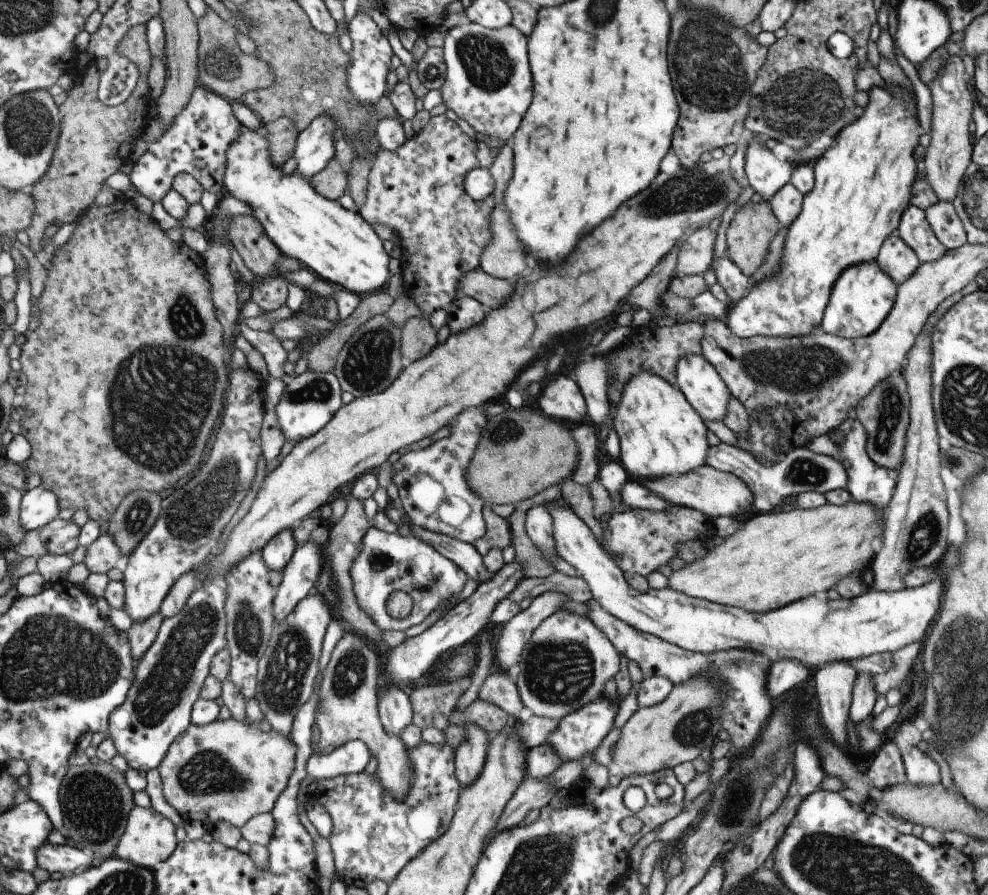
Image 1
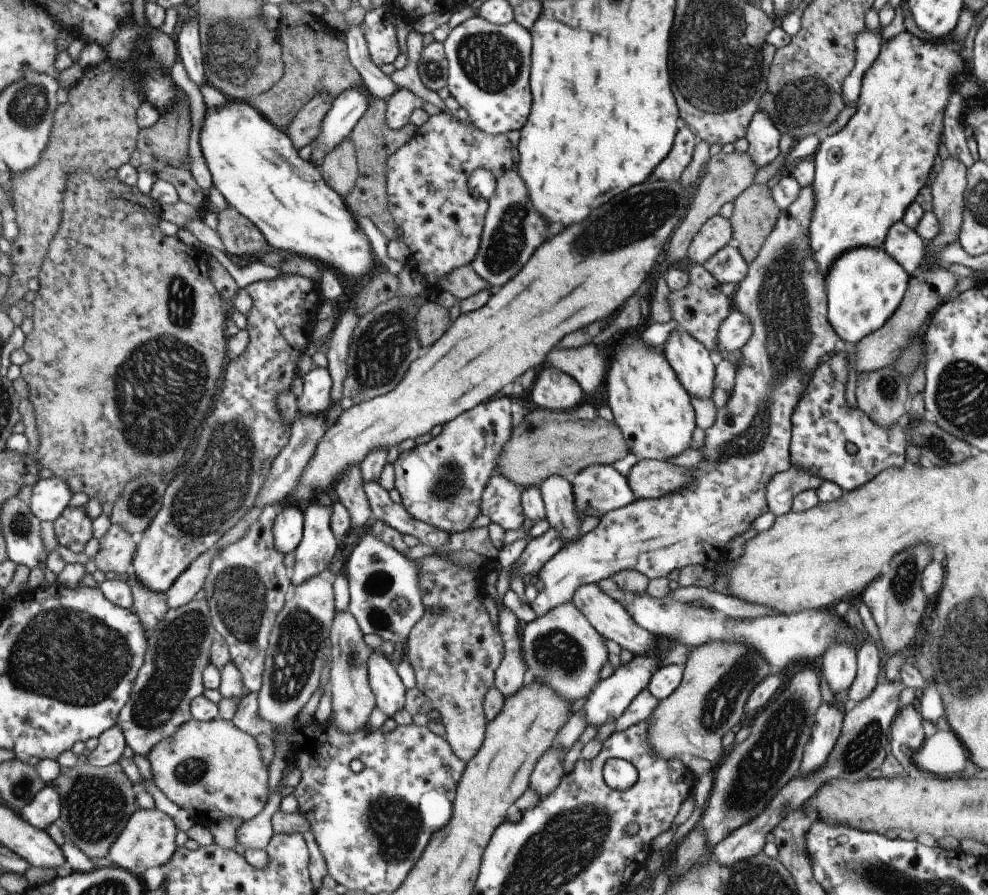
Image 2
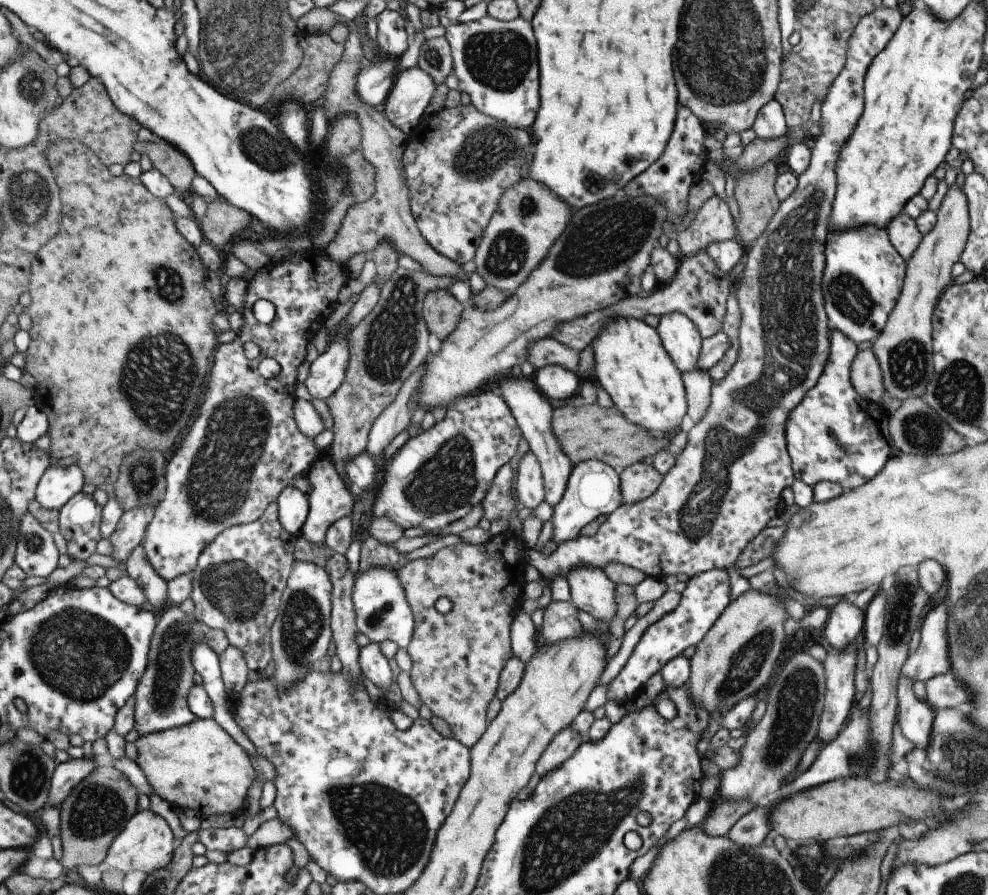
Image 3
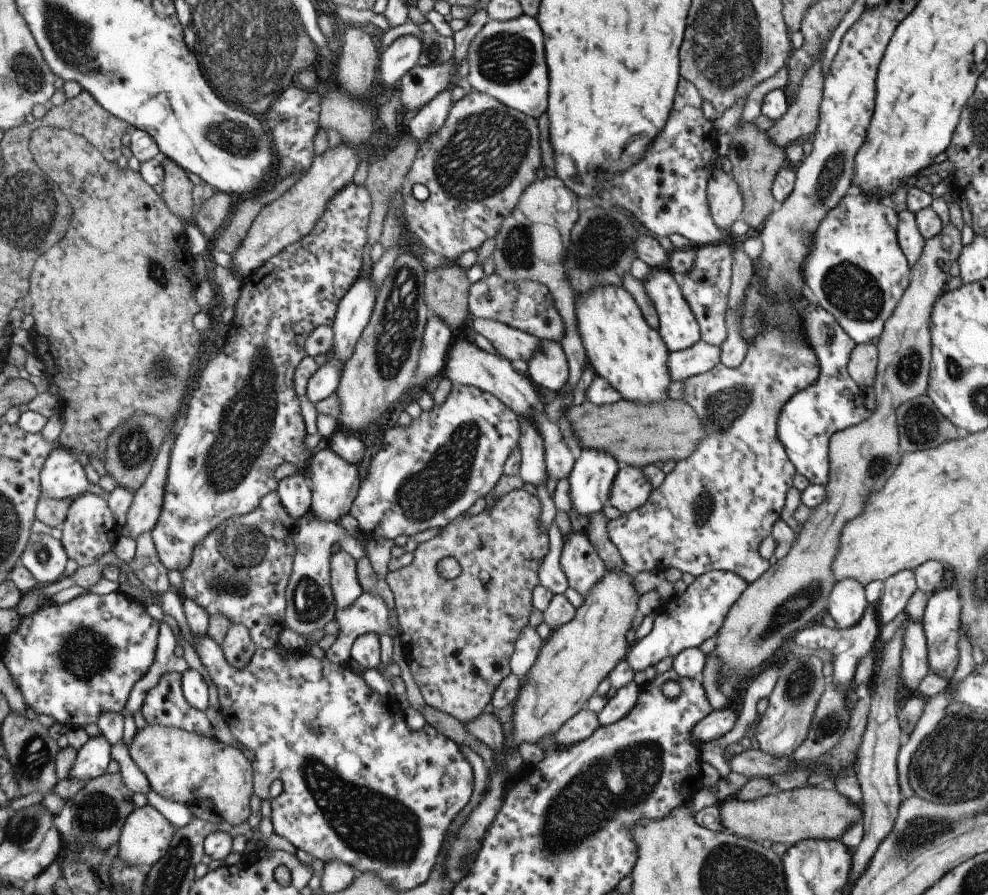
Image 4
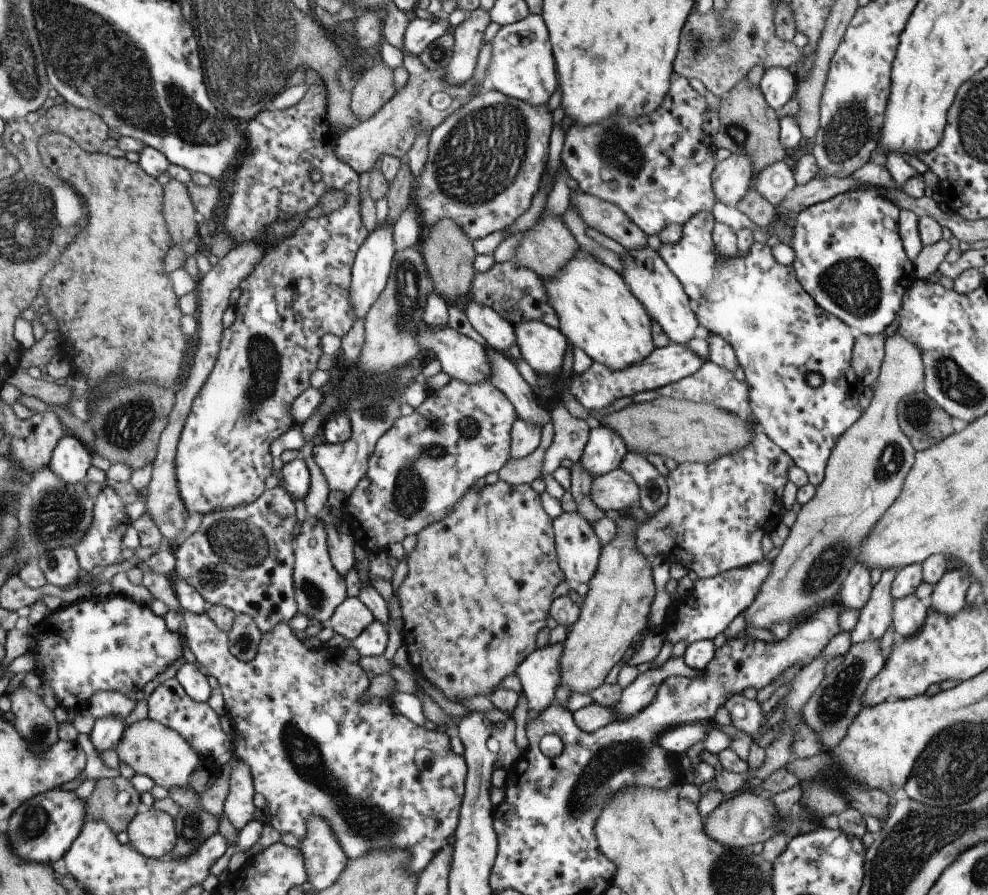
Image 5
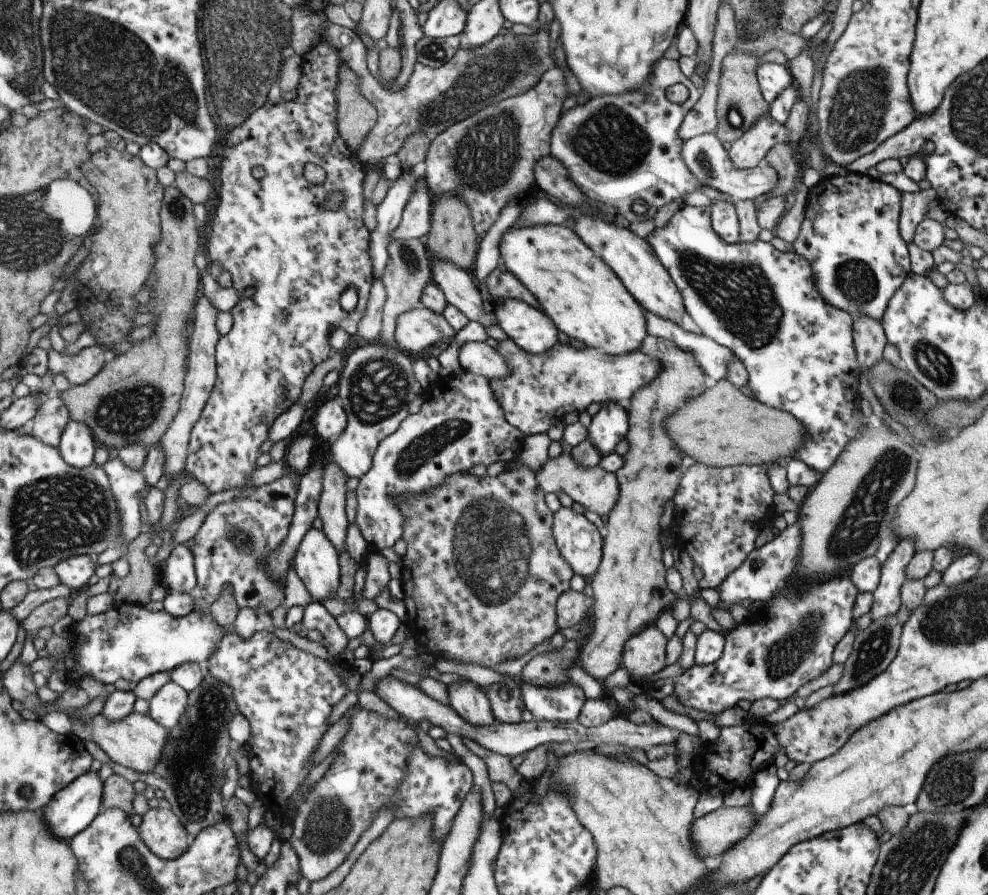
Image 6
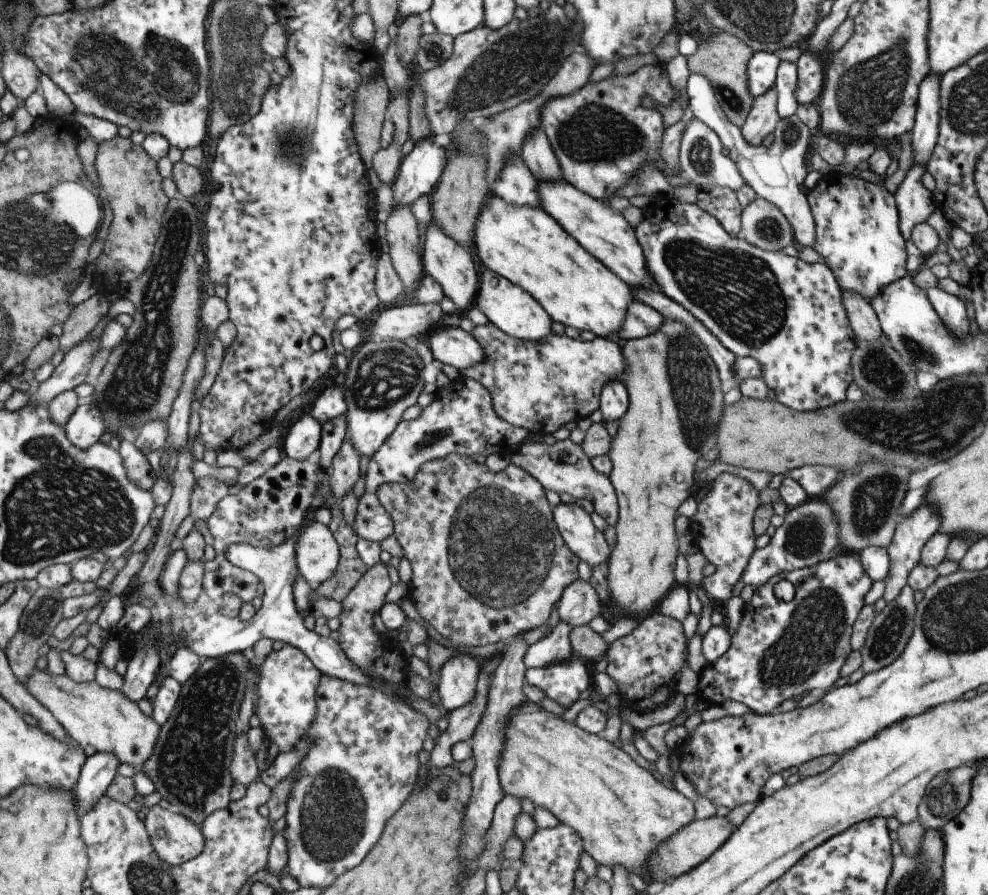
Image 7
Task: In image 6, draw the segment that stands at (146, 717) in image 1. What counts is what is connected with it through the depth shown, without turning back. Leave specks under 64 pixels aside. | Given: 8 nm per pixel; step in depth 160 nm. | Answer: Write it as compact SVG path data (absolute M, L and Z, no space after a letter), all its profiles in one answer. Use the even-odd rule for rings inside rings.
M169 681L148 701L148 715L153 722L159 723L166 731L177 724L186 703L186 692Z

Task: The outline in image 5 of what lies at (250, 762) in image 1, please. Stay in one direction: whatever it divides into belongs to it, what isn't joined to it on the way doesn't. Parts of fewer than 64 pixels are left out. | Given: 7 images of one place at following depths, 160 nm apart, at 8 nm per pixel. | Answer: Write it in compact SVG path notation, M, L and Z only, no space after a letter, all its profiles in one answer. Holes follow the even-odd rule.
M149 717L137 719L122 730L114 751L119 762L132 768L135 773L153 779L154 784L169 790L171 787L187 787L189 775L197 766L198 756L188 742L177 731L163 726ZM235 757L231 758L229 762L232 769L228 775L228 794L223 803L222 812L227 816L231 826L239 832L247 822L253 819L255 789L245 763Z

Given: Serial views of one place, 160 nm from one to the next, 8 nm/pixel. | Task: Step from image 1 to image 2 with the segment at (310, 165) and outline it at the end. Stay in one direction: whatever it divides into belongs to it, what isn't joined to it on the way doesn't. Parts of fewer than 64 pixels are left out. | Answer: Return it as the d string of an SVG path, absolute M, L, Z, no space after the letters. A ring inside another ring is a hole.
M349 88L331 100L327 114L321 120L319 136L313 140L310 159L315 164L325 158L339 142L354 133L354 129L365 113L365 94L361 90Z

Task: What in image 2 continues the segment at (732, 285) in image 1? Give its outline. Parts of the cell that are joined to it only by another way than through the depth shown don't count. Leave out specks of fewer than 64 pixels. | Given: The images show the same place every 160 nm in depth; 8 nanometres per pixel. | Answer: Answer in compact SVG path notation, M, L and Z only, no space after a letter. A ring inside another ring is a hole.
M730 243L723 246L711 258L707 258L707 262L702 266L719 282L719 285L731 283L736 287L747 274L748 265L745 264L734 244Z

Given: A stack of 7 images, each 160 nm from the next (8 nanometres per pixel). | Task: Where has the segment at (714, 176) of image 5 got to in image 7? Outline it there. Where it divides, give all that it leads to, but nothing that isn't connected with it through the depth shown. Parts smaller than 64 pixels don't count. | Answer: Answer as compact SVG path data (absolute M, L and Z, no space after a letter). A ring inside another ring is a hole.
M770 86L764 93L754 97L740 133L748 145L761 145L761 140L773 131L779 115L776 111L776 90Z

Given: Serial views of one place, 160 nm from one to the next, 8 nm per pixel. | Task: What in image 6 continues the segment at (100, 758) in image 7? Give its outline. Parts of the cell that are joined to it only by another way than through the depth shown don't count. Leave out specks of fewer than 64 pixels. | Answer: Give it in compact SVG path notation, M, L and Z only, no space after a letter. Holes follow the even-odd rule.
M88 771L81 774L77 780L70 782L65 788L55 793L54 801L41 810L45 814L46 823L51 824L57 838L70 840L81 832L100 811L103 782L97 772Z

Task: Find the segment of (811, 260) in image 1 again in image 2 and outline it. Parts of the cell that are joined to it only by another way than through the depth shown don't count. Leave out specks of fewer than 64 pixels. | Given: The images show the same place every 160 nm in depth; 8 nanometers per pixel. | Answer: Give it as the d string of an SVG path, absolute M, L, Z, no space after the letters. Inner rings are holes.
M903 31L900 34L897 34L897 36L893 36L893 38L889 38L885 44L882 44L880 46L879 55L878 58L875 58L875 62L873 62L872 66L870 68L867 68L866 73L864 74L862 78L862 84L860 88L860 94L858 97L858 100L856 101L855 106L855 113L851 118L849 118L849 121L843 128L839 130L839 132L835 132L835 134L828 134L825 135L821 140L816 148L816 151L811 155L812 164L814 166L814 178L811 182L811 188L813 188L813 196L815 196L815 204L813 204L813 210L811 210L811 218L809 218L809 226L807 226L807 246L809 246L809 250L811 250L811 258L815 260L815 268L819 270L819 274L823 276L823 280L825 280L825 276L827 276L827 270L833 266L833 262L845 252L845 250L853 250L853 248L879 248L882 247L882 243L884 242L885 236L887 235L887 232L890 230L890 227L895 224L895 222L899 222L899 220L902 220L904 211L907 209L907 206L910 205L911 202L914 201L915 196L917 196L919 190L925 185L927 182L927 178L930 174L930 171L933 167L933 162L935 162L935 154L937 154L937 146L939 146L939 142L941 142L941 116L943 116L943 108L945 108L945 104L947 104L947 100L949 100L949 96L955 90L953 90L953 86L955 86L956 78L963 79L965 77L969 77L969 69L966 67L963 57L960 53L962 48L961 44L957 44L957 42L953 42L950 37L947 37L946 40L938 40L938 42L924 42L923 40L919 40L919 38L915 38L913 34L910 34L907 31ZM731 308L729 312L724 313L721 325L717 330L717 346L723 352L735 352L749 340L752 332L753 328L747 318L740 314L739 310Z

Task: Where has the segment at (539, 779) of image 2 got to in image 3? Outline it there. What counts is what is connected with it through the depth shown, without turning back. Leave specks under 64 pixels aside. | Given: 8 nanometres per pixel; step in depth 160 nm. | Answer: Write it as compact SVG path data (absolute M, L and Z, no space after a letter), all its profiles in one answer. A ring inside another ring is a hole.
M569 727L562 728L545 747L535 763L534 771L539 778L549 774L551 770L555 770L564 760L567 760L580 743L581 738L575 730Z

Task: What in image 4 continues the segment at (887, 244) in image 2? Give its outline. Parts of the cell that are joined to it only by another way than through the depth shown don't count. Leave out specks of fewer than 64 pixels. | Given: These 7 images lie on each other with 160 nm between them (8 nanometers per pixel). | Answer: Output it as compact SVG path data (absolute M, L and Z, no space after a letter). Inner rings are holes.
M903 210L896 213L896 241L910 268L921 254L924 238L919 234L915 224L914 212Z

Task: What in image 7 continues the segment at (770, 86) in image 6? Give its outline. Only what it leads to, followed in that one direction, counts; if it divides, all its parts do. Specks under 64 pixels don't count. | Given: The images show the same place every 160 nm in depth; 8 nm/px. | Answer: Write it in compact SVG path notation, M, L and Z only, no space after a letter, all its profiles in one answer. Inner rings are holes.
M757 51L751 55L746 64L747 90L752 97L764 93L774 86L778 59L773 53Z

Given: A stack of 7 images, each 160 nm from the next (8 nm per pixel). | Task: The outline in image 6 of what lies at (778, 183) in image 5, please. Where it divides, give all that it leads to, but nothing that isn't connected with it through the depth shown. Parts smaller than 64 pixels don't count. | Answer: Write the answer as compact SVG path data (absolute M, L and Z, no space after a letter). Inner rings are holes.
M709 131L684 140L680 154L683 164L693 175L693 178L696 178L703 186L723 192L734 202L745 199L753 201L756 196L769 192L777 182L775 170L764 160L750 169L736 169L728 157L728 152L721 147L721 140L717 138L715 131Z

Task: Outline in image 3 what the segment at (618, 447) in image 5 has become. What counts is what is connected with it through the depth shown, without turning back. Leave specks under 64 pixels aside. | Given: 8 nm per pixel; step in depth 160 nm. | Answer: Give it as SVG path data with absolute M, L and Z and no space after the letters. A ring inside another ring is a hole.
M596 459L585 460L572 466L565 486L563 497L555 506L551 514L553 526L549 541L555 546L574 540L579 531L597 516L605 516L614 512L621 505L619 492L619 474L611 466Z

